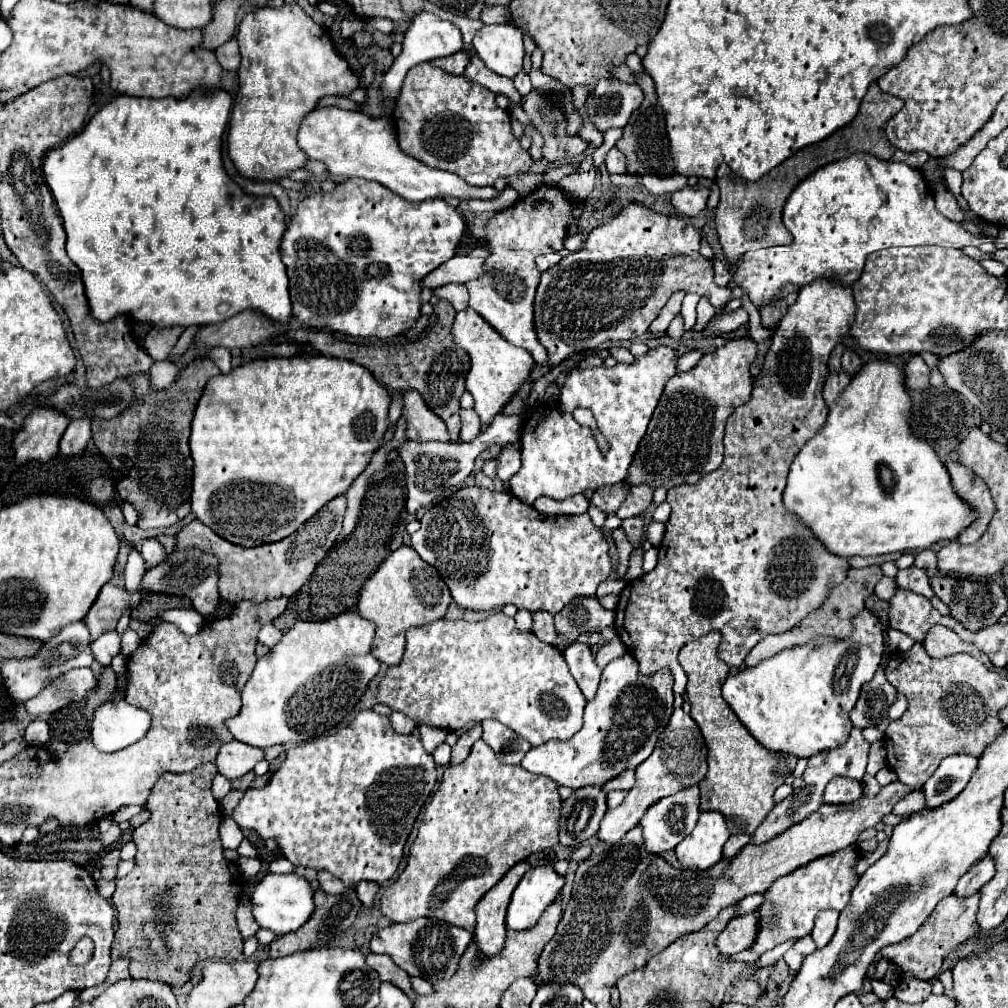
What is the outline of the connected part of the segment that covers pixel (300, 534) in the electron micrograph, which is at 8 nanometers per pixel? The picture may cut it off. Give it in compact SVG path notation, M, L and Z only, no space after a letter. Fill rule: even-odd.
M338 496L338 498L330 500L326 506L322 506L322 510L314 518L304 522L288 538L272 542L272 544L262 544L262 546L256 546L256 548L242 548L242 546L232 544L232 542L226 542L224 538L216 536L202 522L192 520L190 524L186 524L176 534L176 540L178 540L176 550L184 550L184 548L194 546L198 550L212 552L220 562L218 564L220 598L230 602L230 604L236 604L236 602L242 602L242 600L264 602L264 600L272 600L272 598L280 598L280 596L290 598L300 590L300 586L314 572L316 564L336 544L340 530L342 530L344 510L346 510L346 496Z

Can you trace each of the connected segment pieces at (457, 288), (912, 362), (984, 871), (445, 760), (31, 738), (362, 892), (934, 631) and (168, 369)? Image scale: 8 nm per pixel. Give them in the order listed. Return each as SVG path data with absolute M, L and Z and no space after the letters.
M446 284L446 286L440 286L440 288L434 290L434 296L448 300L454 306L454 310L468 308L468 292L466 292L464 284Z
M912 356L904 366L904 380L906 380L906 386L912 390L928 388L928 374L930 374L930 368L920 356Z
M986 854L986 858L982 858L982 862L976 862L960 880L958 880L958 886L954 890L954 894L960 894L960 896L970 896L974 894L976 890L980 890L988 880L992 880L994 876L994 860Z
M444 742L444 744L440 744L436 750L434 750L434 760L436 760L436 764L440 764L440 766L448 766L450 764L450 746Z
M30 722L26 728L26 742L34 746L42 746L48 740L48 726L44 722Z
M358 882L358 884L356 884L358 898L362 900L364 906L370 906L370 904L372 904L374 896L378 894L378 890L380 890L380 886L378 886L376 882Z
M932 626L928 632L926 632L926 638L924 638L924 648L930 656L934 658L944 658L944 656L952 656L952 654L958 654L958 652L966 652L966 654L972 654L976 658L982 660L982 652L972 646L972 644L966 644L962 642L950 628L946 626Z
M164 360L164 362L154 362L150 368L150 380L154 388L168 388L172 384L172 380L176 378L176 374L180 372L180 368L172 366L172 362Z

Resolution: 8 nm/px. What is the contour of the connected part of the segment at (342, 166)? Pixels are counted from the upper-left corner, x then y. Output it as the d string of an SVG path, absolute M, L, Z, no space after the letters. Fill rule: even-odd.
M316 106L310 114L306 114L306 118L302 118L296 140L302 152L310 160L324 162L332 176L342 176L342 178L358 176L358 178L374 180L394 190L406 200L422 202L422 200L446 198L446 196L452 196L458 200L472 200L472 198L490 200L498 194L498 190L492 186L484 186L484 188L470 186L468 182L462 182L458 174L430 168L420 160L416 160L414 156L408 156L406 152L402 152L402 148L396 142L392 120L386 114L380 118L372 118L362 112L344 110L338 106Z

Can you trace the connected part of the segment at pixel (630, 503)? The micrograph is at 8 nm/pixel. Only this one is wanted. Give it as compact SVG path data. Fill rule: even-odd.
M636 486L636 488L630 488L630 494L628 498L622 502L622 506L618 508L616 516L618 518L628 518L628 516L636 516L636 514L642 514L644 510L650 508L652 504L652 488L648 486Z

